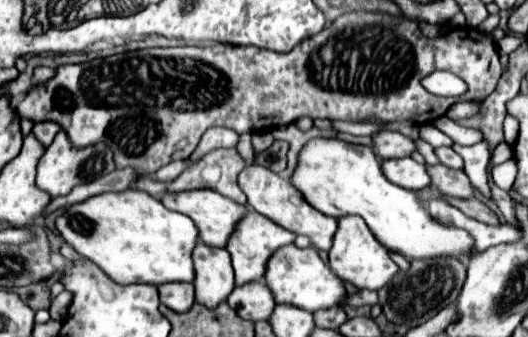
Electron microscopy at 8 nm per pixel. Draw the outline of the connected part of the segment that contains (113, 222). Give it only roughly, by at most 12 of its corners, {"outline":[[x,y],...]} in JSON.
{"outline":[[136,189],[60,235],[116,283],[192,283],[198,229]]}

